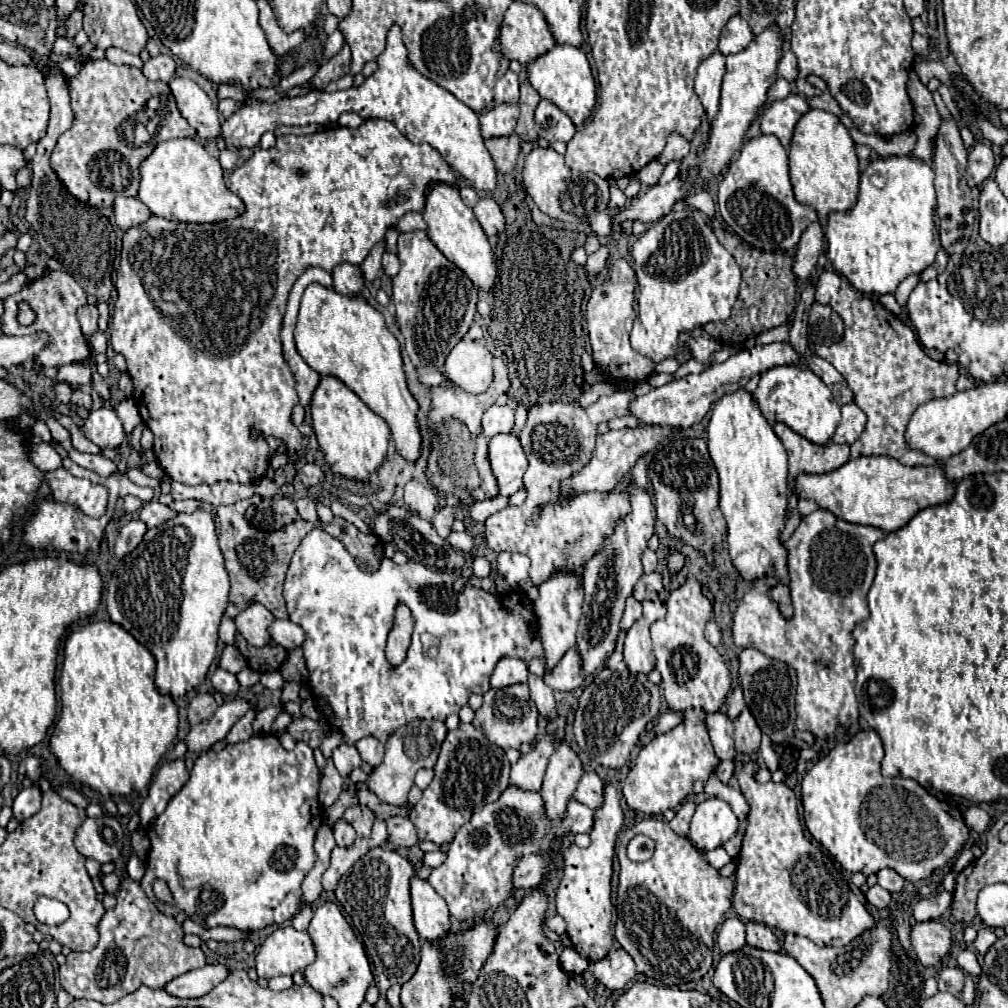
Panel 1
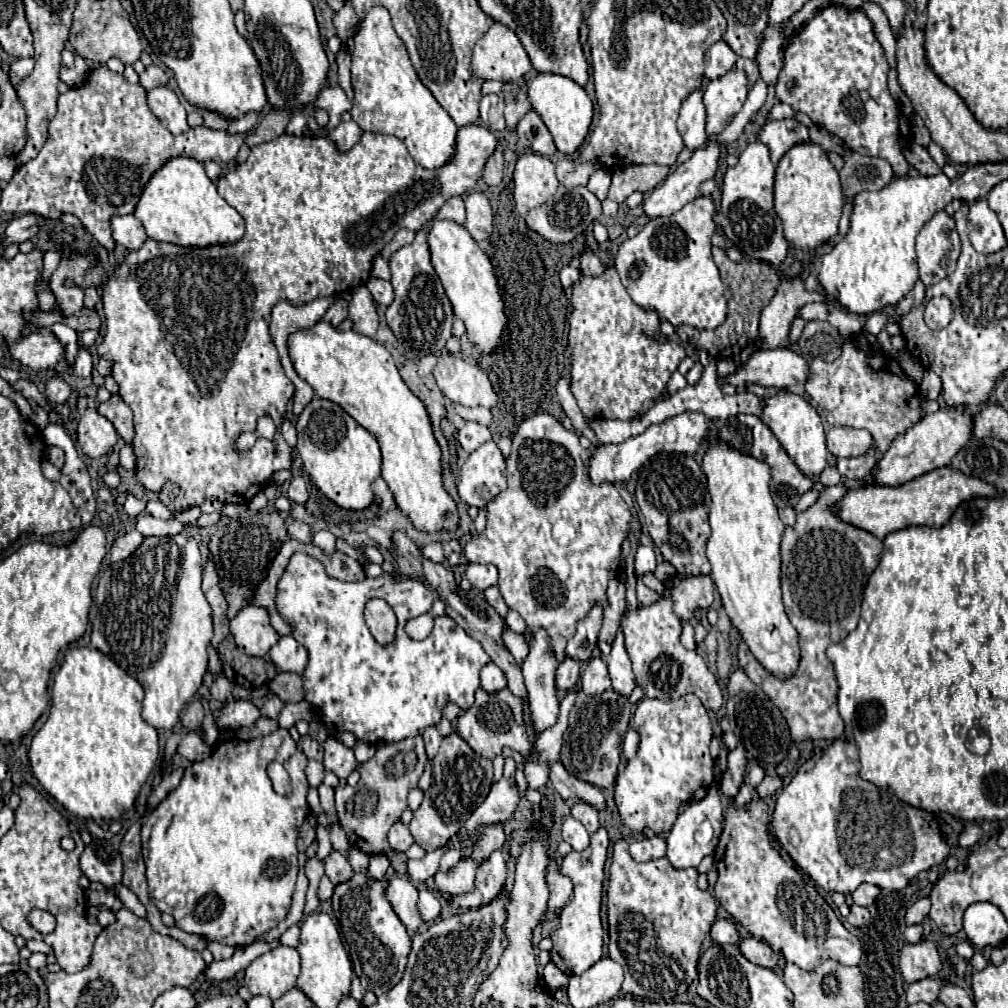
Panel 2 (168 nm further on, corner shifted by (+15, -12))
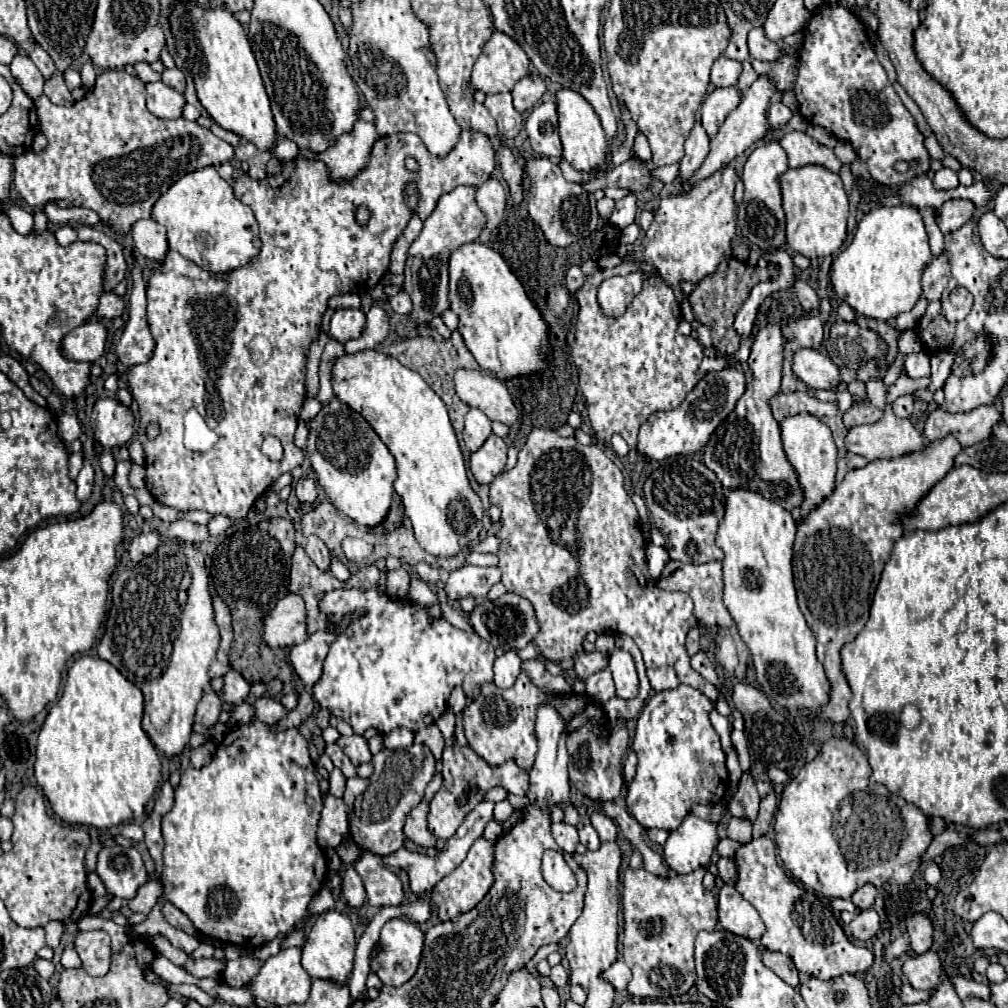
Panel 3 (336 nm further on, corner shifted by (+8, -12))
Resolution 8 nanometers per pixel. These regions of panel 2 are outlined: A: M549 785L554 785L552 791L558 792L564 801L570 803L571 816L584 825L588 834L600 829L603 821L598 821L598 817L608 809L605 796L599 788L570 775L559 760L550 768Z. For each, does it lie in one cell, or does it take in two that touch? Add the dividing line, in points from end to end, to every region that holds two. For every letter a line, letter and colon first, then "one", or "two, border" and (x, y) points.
A: two, border (570, 803), (575, 800), (582, 800), (590, 804), (600, 814)

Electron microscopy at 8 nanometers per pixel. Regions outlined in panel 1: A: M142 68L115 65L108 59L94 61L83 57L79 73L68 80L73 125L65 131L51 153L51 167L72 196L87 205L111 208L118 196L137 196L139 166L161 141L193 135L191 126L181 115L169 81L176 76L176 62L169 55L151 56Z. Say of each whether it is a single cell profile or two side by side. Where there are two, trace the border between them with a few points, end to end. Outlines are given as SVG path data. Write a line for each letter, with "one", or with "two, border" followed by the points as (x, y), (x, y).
A: two, border (141, 68), (140, 70), (150, 80), (163, 80), (168, 84)

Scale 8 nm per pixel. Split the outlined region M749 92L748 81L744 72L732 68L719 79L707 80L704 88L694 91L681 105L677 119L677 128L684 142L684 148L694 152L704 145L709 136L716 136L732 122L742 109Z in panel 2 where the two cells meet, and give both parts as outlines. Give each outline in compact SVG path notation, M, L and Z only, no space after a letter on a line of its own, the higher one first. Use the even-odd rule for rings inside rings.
M732 68L719 79L705 81L702 90L702 102L706 110L705 131L708 137L716 136L724 131L742 109L749 92L748 81L744 72Z
M703 90L694 91L681 105L677 128L684 142L684 148L694 152L704 145L708 138L705 131L706 110L702 102Z

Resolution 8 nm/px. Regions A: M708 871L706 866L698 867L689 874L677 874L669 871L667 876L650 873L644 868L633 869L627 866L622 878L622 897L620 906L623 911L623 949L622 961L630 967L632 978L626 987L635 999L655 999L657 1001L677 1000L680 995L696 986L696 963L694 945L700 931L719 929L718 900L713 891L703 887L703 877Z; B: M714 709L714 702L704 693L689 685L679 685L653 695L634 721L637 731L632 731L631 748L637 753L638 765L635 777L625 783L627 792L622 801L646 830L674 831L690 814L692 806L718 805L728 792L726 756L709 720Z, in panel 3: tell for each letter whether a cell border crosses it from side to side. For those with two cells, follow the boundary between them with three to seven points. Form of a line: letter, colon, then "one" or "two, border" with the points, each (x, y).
A: one
B: one

